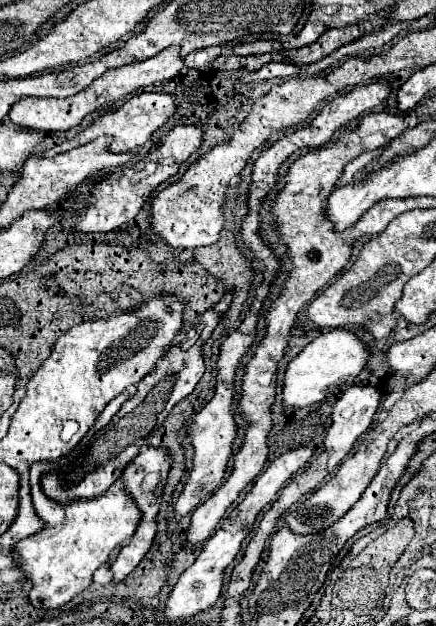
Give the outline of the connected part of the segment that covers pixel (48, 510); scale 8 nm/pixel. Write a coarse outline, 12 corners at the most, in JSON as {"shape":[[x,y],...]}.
{"shape":[[127,490],[53,502],[45,528],[17,544],[35,608],[59,608],[135,534]]}

